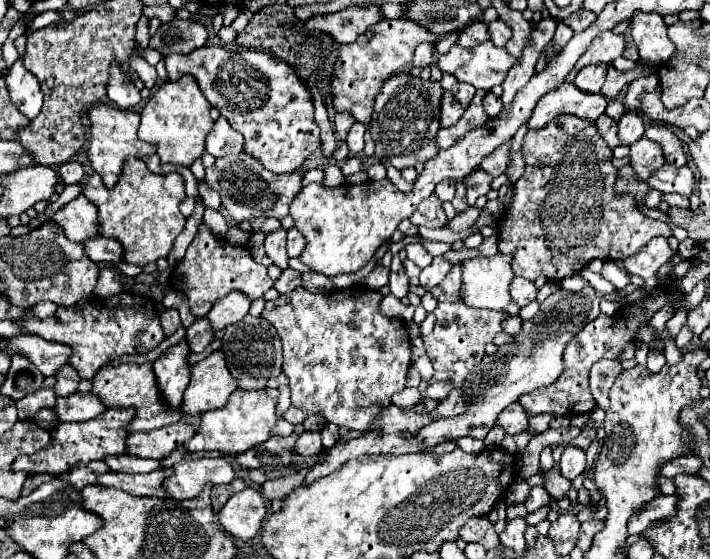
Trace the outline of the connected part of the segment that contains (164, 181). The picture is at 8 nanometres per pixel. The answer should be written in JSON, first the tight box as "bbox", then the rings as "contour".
{"bbox":[82,158,186,266],"contour":[[[128,158],[122,166],[120,180],[114,188],[106,188],[98,174],[90,176],[82,192],[98,208],[98,228],[106,238],[122,244],[122,260],[136,266],[146,266],[170,254],[172,242],[182,232],[186,218],[180,214],[178,204],[184,200],[184,180],[178,172],[152,174],[140,158]]]}

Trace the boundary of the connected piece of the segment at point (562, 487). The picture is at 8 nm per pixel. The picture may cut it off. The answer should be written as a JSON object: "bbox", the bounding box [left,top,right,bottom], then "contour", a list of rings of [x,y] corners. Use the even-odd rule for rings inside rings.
{"bbox":[540,468,570,500],"contour":[[[552,468],[552,470],[546,470],[546,472],[540,472],[542,478],[544,478],[544,490],[554,498],[554,500],[560,500],[566,496],[568,488],[570,488],[570,482],[566,478],[560,476],[558,468]]]}

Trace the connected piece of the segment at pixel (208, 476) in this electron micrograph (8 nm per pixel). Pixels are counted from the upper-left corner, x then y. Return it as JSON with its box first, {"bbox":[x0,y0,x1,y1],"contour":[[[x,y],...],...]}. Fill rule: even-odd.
{"bbox":[164,458,236,500],"contour":[[[226,458],[182,460],[174,464],[174,474],[164,480],[164,486],[170,498],[188,500],[196,498],[206,482],[230,484],[234,476],[236,474]]]}

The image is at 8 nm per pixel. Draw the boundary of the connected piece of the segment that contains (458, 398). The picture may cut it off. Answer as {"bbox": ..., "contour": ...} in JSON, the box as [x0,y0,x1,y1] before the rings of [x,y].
{"bbox":[428,390,466,420],"contour":[[[452,390],[450,396],[438,404],[436,410],[428,412],[432,420],[440,420],[440,418],[450,418],[450,416],[456,416],[456,414],[462,414],[466,410],[466,404],[464,404],[464,398],[462,398],[462,392],[460,390]]]}

